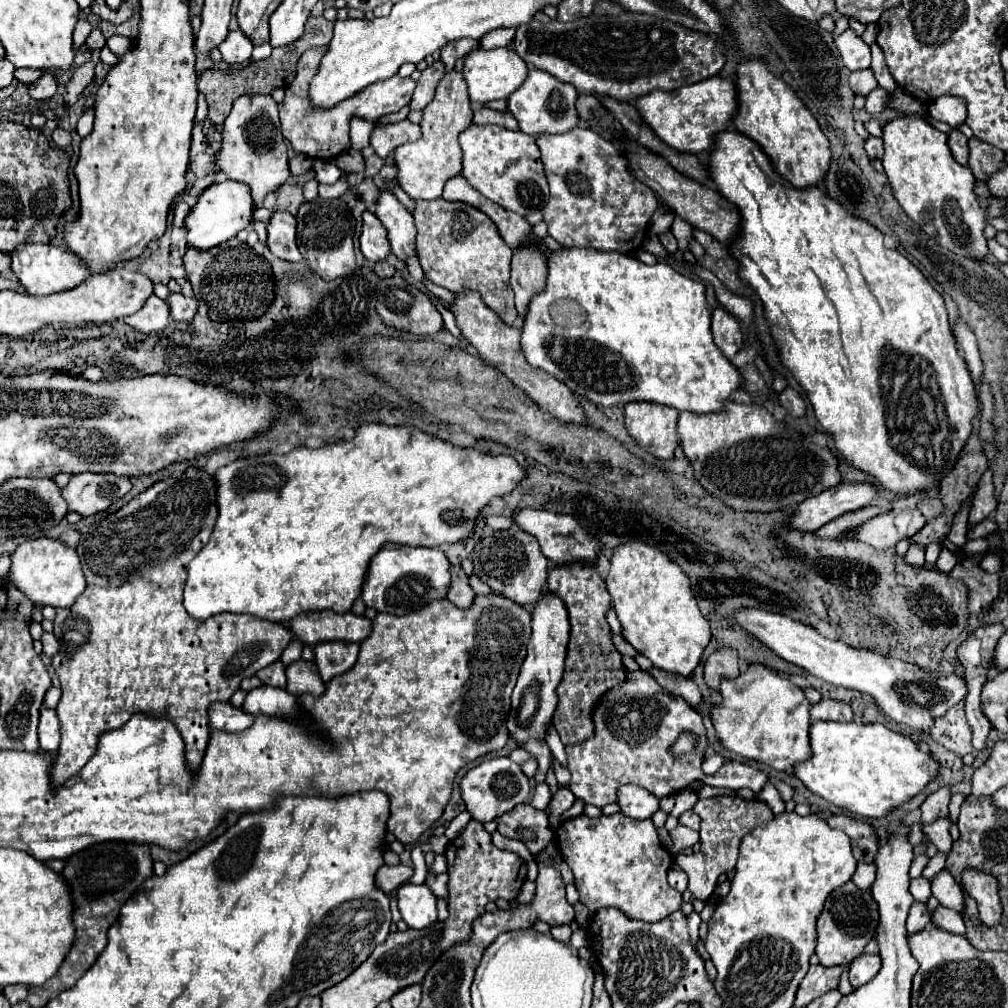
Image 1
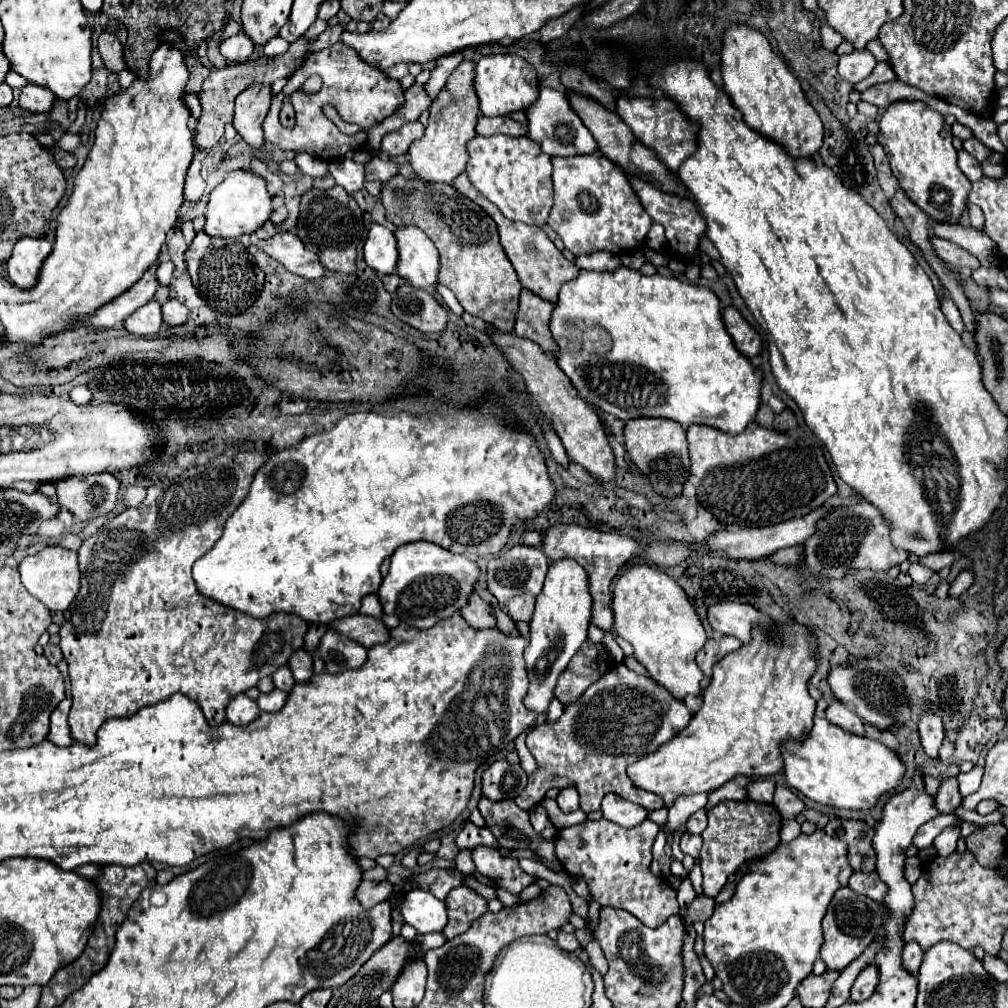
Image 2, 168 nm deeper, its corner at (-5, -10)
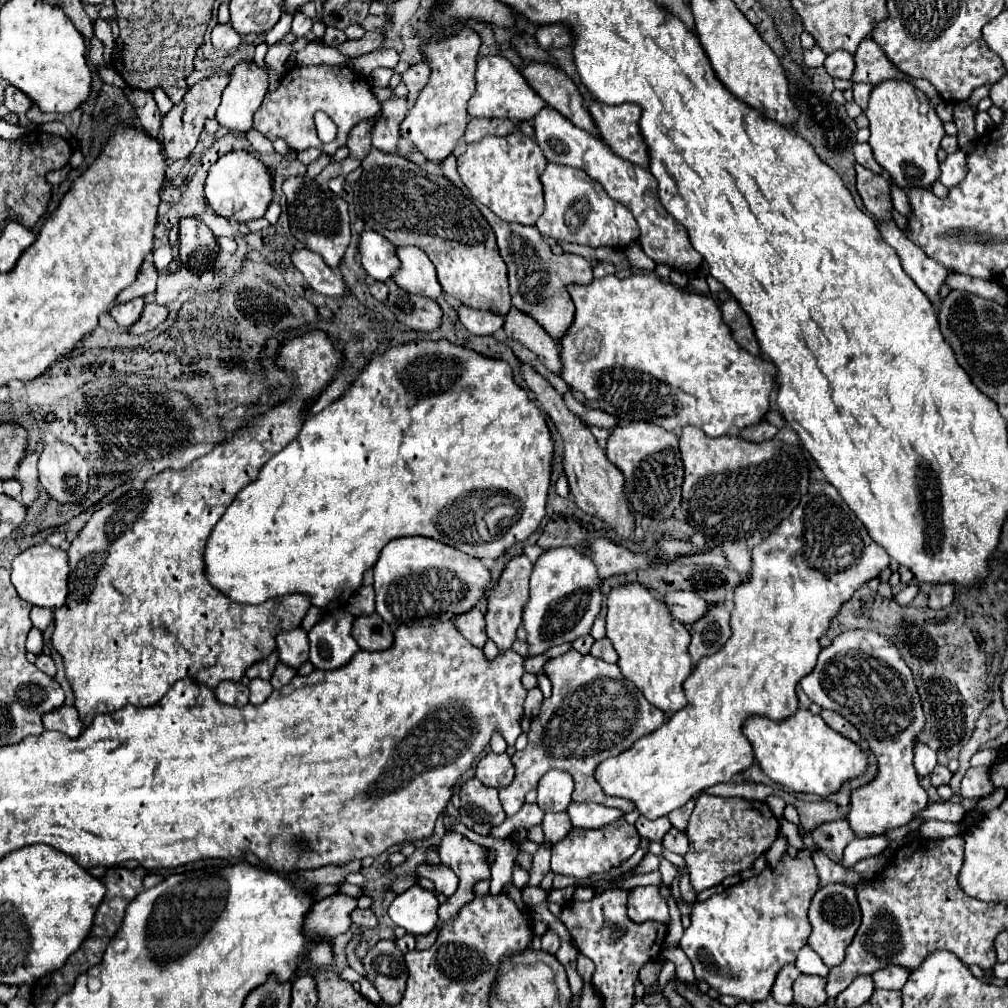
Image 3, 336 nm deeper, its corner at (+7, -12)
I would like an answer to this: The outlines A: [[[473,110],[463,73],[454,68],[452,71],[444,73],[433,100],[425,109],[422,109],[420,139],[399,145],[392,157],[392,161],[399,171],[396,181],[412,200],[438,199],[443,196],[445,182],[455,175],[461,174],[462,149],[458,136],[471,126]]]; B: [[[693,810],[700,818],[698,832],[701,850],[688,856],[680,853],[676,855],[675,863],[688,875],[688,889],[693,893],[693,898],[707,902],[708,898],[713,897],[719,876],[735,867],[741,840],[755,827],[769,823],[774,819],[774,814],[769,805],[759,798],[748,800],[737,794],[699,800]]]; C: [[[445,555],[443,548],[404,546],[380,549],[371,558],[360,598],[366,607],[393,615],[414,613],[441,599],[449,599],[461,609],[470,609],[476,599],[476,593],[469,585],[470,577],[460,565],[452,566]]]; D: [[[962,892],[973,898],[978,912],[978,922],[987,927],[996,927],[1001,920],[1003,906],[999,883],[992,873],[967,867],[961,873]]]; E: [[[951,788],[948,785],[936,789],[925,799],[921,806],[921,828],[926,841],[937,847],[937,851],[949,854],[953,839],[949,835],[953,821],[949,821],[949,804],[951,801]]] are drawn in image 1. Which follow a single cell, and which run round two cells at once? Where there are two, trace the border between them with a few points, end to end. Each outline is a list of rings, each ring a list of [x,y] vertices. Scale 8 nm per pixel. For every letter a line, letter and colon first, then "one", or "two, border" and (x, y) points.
A: one
B: one
C: two, border (451, 565), (449, 569), (450, 583), (446, 598)
D: one
E: two, border (947, 817), (941, 816), (931, 822), (921, 824)

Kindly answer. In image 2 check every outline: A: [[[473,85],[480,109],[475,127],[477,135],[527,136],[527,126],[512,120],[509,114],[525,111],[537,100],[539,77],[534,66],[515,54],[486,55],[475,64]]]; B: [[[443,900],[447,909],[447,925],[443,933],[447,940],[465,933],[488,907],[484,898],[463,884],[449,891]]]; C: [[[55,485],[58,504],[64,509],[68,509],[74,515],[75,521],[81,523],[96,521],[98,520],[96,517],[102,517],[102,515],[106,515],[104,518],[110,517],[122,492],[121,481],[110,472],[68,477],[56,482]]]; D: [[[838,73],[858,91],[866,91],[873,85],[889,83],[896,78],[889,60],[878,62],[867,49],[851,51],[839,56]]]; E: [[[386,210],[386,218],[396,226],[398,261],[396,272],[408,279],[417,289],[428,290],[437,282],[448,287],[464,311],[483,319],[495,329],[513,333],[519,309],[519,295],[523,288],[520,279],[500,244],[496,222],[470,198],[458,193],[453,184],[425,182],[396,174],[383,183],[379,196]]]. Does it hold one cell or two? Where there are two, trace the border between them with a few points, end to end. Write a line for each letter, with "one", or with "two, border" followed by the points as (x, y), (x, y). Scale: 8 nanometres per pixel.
A: two, border (480, 115), (494, 116), (508, 116)
B: one
C: one
D: two, border (879, 62), (869, 75), (854, 85)
E: two, border (396, 226), (414, 224), (431, 240), (438, 254), (438, 271), (436, 276), (438, 281)

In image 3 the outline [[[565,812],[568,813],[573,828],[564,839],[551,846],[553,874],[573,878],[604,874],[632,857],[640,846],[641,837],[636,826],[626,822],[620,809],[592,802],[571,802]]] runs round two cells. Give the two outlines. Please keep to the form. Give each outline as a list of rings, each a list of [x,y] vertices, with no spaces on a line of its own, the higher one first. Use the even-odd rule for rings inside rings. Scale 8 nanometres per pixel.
[[[571,802],[565,812],[568,813],[573,828],[579,829],[599,829],[623,817],[620,809],[592,802]]]
[[[624,817],[599,829],[572,828],[564,839],[551,846],[551,872],[573,878],[604,874],[632,857],[640,846],[640,839],[636,826],[627,823]]]

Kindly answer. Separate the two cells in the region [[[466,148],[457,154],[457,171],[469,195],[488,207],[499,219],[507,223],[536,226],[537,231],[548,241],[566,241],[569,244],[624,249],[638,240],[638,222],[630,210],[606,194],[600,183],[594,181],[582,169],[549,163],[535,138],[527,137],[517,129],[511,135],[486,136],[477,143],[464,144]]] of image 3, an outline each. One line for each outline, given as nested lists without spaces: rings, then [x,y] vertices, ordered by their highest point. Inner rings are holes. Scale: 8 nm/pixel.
[[[517,129],[511,135],[486,136],[477,143],[464,144],[457,154],[457,171],[469,195],[507,223],[535,226],[545,207],[540,174],[547,161],[535,138]]]
[[[547,162],[540,174],[545,207],[536,221],[536,228],[548,241],[566,241],[569,244],[624,249],[638,240],[638,222],[630,210],[606,194],[600,183],[582,169]]]

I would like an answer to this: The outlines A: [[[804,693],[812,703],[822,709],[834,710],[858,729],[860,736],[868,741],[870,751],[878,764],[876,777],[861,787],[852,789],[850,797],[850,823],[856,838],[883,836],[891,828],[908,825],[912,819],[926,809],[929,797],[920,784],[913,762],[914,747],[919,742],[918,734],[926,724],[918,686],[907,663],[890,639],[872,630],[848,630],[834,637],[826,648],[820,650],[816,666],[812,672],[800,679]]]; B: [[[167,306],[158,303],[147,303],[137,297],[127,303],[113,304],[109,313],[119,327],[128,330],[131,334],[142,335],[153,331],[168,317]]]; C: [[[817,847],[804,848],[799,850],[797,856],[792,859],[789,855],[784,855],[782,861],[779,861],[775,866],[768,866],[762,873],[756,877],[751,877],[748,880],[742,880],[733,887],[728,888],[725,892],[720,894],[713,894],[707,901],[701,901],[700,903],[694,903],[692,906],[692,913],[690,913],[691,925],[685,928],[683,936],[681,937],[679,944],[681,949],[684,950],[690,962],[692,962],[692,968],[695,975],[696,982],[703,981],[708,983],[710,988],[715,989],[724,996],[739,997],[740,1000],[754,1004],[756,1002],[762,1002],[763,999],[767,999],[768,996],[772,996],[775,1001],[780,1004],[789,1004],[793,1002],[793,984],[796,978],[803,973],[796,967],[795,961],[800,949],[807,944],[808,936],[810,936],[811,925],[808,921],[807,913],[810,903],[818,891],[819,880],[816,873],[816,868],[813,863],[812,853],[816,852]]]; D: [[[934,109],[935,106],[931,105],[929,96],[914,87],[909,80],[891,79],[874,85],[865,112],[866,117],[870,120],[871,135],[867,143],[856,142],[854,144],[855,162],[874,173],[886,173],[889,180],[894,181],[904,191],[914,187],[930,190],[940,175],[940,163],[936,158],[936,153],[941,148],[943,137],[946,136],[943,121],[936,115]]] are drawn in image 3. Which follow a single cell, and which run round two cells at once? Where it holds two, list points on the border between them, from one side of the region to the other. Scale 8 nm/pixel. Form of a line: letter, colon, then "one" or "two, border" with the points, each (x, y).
A: one
B: two, border (145, 305), (142, 308), (140, 317), (128, 330)
C: two, border (794, 963), (787, 962), (777, 972), (770, 989), (771, 995)
D: two, border (868, 142), (873, 158), (884, 172)

